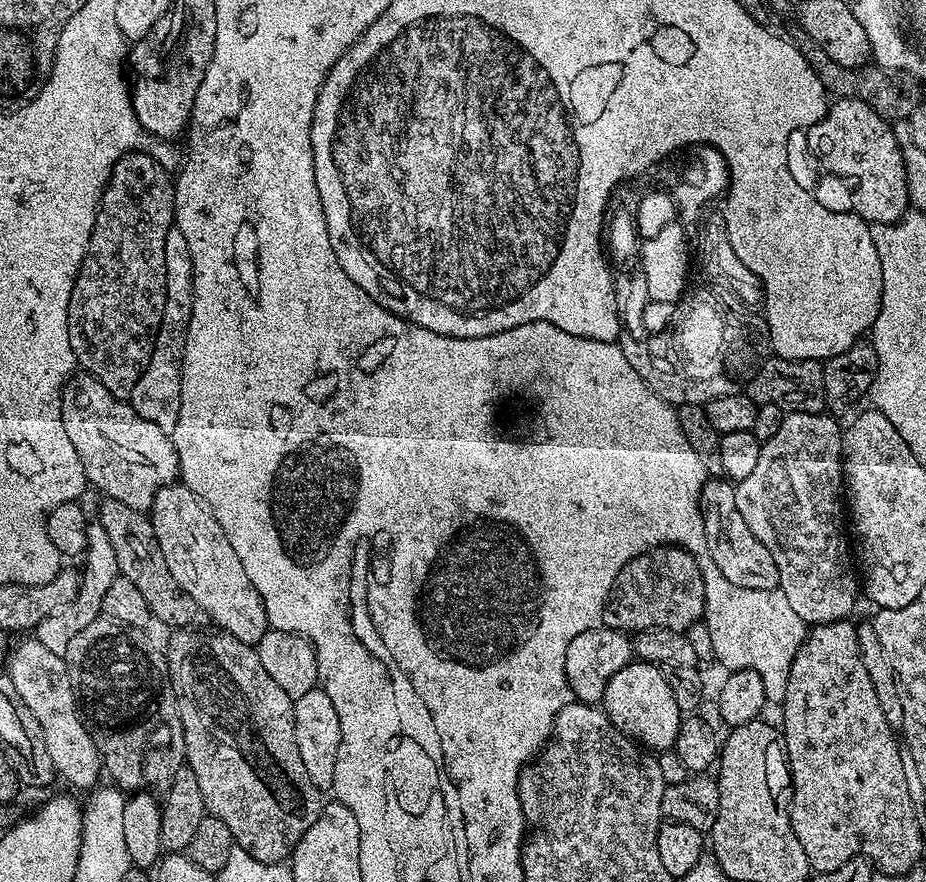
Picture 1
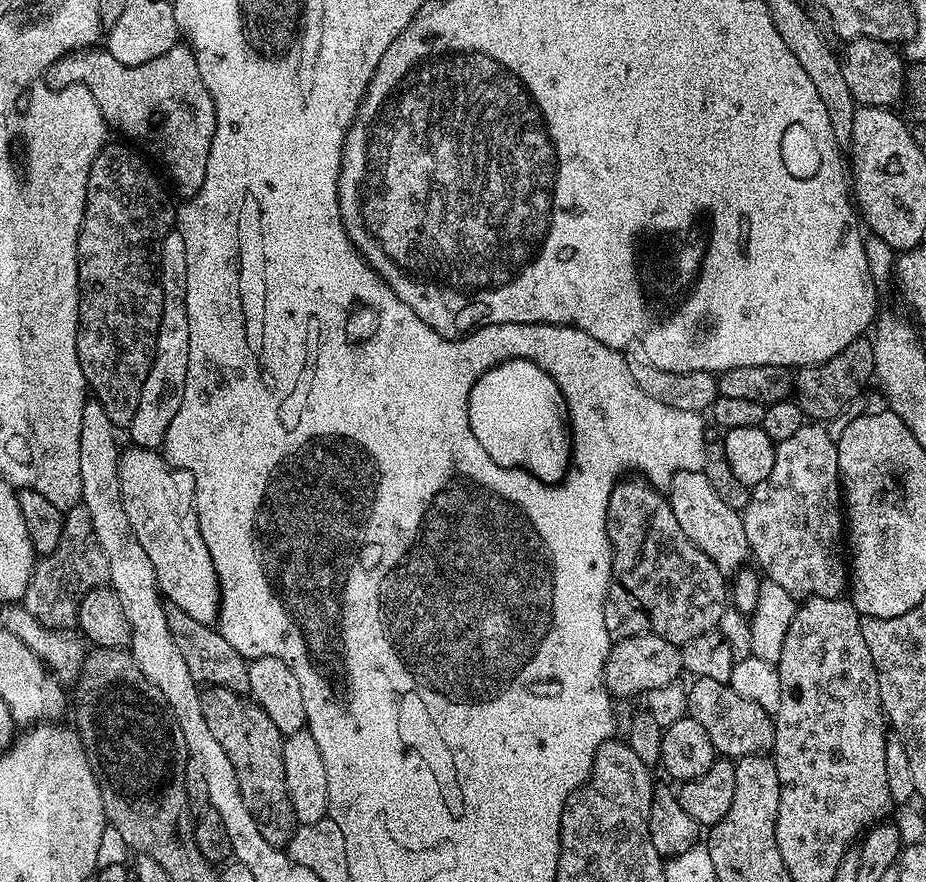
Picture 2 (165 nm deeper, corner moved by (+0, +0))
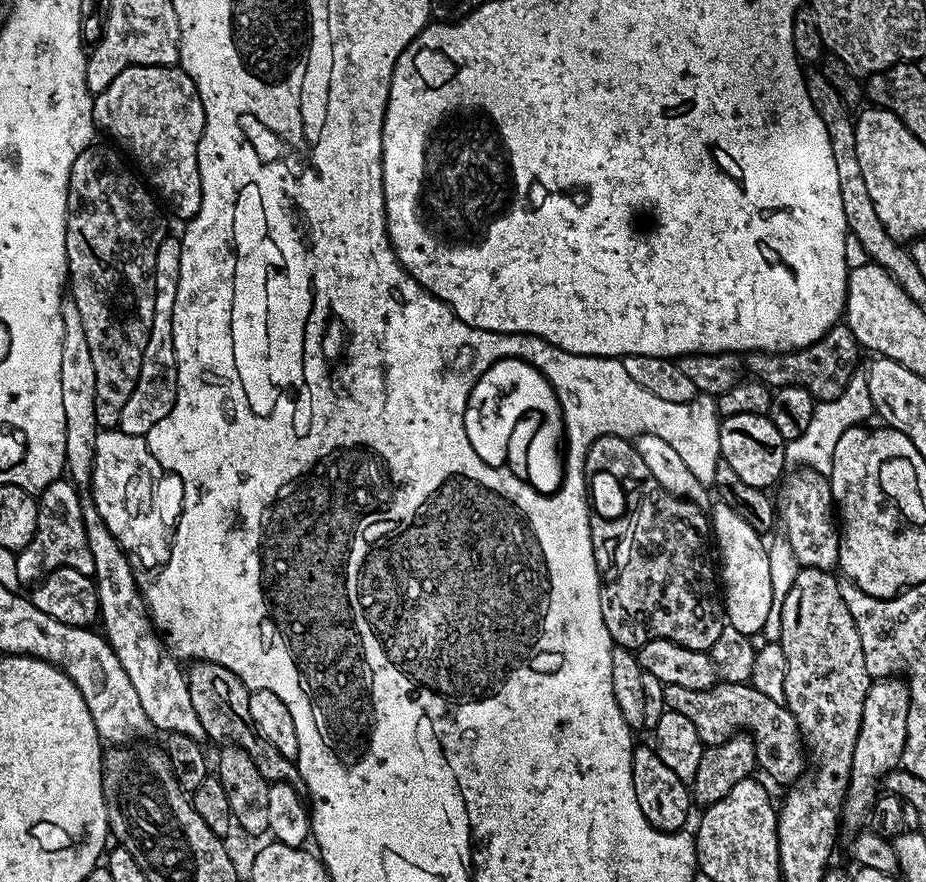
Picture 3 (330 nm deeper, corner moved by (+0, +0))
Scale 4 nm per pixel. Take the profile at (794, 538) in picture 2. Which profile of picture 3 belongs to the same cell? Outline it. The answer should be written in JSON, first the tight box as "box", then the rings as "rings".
{"box":[778,468,840,569],"rings":[[[802,468],[793,473],[792,477],[789,475],[779,485],[778,524],[780,528],[784,527],[782,539],[790,542],[794,558],[798,558],[803,567],[835,569],[840,563],[840,533],[829,477],[824,472],[814,472],[811,468]]]}

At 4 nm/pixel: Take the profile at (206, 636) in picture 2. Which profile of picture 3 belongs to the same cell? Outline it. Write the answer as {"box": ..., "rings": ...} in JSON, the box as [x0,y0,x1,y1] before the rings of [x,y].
{"box":[187,660,298,782],"rings":[[[198,660],[187,669],[188,689],[190,690],[190,703],[194,706],[194,714],[198,714],[198,722],[202,722],[202,730],[210,741],[227,741],[237,744],[250,758],[254,758],[254,766],[262,778],[270,782],[292,782],[297,779],[298,773],[293,761],[288,760],[266,738],[262,738],[252,724],[250,718],[249,689],[226,666],[218,666],[209,660]]]}

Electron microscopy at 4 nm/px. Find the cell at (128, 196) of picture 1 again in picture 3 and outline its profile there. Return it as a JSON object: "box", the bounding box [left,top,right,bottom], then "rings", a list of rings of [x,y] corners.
{"box":[66,146,166,430],"rings":[[[90,146],[82,150],[82,154],[74,158],[74,166],[70,170],[66,258],[70,298],[78,306],[78,314],[82,314],[82,330],[86,330],[90,362],[94,362],[96,427],[100,430],[112,430],[119,425],[122,410],[126,407],[130,394],[134,394],[138,370],[142,370],[142,354],[146,350],[150,326],[154,322],[154,258],[158,254],[158,246],[164,241],[166,229],[165,213],[156,209],[157,201],[146,187],[145,181],[131,167],[128,169],[124,165],[125,157],[115,147],[96,147]]]}

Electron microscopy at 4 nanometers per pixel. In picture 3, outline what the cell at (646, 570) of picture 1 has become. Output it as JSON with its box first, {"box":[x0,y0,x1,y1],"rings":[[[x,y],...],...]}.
{"box":[584,436,726,652],"rings":[[[603,436],[598,438],[590,446],[588,461],[584,467],[588,474],[588,490],[590,493],[590,508],[594,513],[592,517],[592,541],[594,542],[594,558],[600,571],[602,598],[602,618],[606,622],[606,630],[610,630],[613,641],[621,648],[639,650],[642,645],[651,640],[669,640],[678,646],[686,646],[690,650],[708,652],[718,642],[718,634],[722,634],[726,617],[724,614],[724,602],[721,589],[718,587],[718,572],[714,567],[714,556],[710,551],[710,516],[701,505],[695,504],[693,500],[684,500],[680,496],[670,494],[654,482],[654,474],[646,462],[638,454],[635,443],[623,436]]]}

